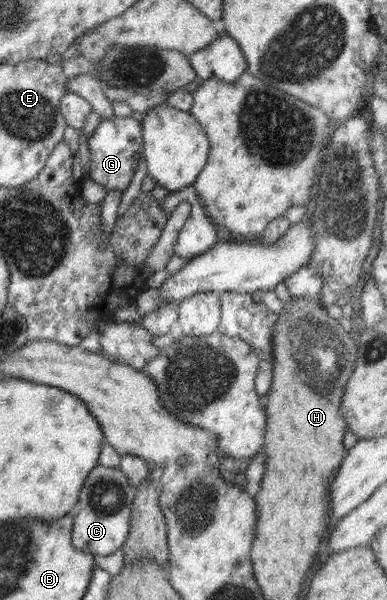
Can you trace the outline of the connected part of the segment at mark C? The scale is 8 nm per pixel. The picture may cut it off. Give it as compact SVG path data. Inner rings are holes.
M99 463L88 474L81 487L78 505L74 512L72 545L93 555L110 555L120 550L128 539L134 487L127 485L128 477L120 467L104 467Z

